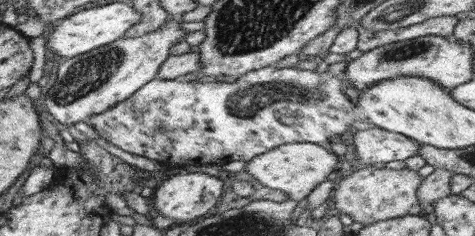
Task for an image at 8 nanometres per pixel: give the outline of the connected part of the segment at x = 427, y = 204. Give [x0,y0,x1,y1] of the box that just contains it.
[417,168,454,214]

